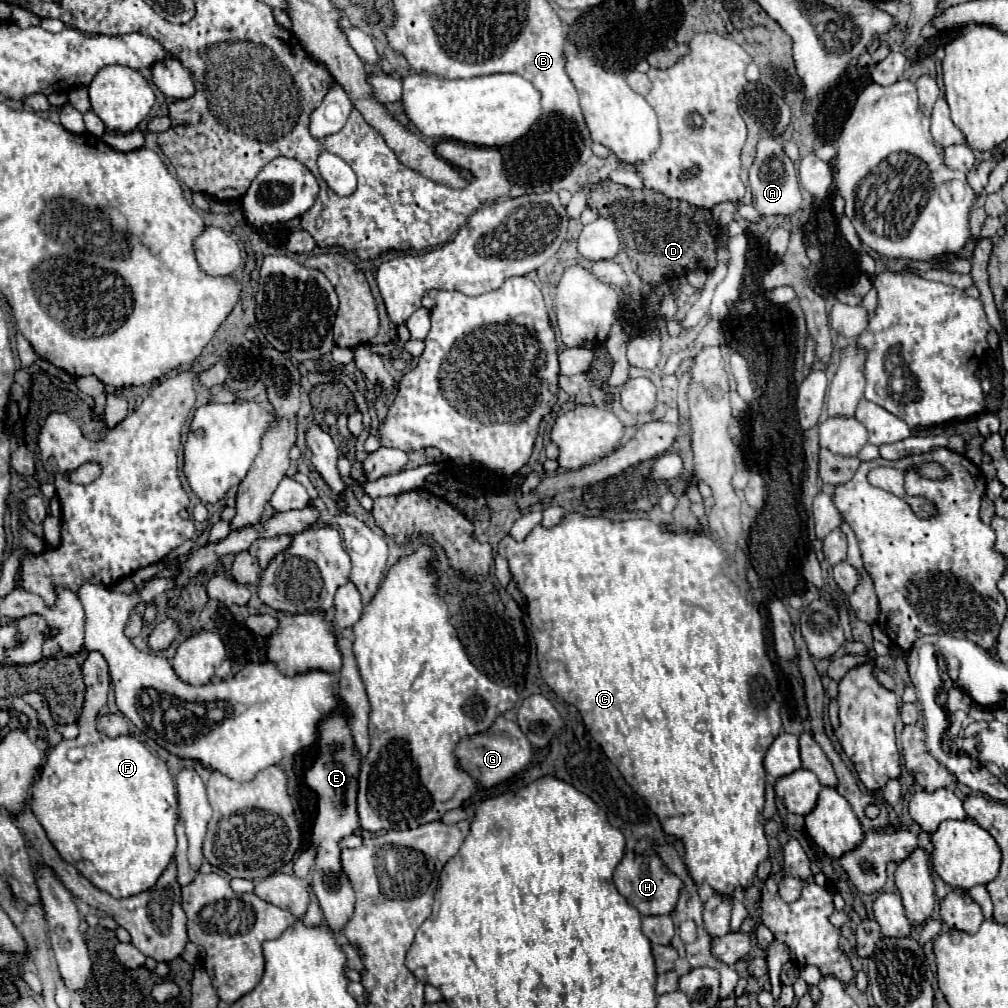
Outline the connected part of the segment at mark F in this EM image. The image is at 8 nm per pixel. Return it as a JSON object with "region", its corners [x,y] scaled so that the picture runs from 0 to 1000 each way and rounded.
{"region":[[[89,647],[83,661],[81,661],[81,669],[83,669],[83,679],[85,679],[85,690],[83,690],[83,702],[81,702],[81,708],[77,712],[77,722],[79,722],[79,728],[77,732],[73,734],[62,734],[48,750],[48,756],[44,758],[44,762],[40,764],[40,768],[36,770],[34,778],[32,778],[32,804],[38,812],[38,815],[42,817],[42,821],[46,823],[46,829],[50,831],[50,835],[54,837],[54,841],[58,843],[58,847],[69,855],[71,859],[77,861],[79,867],[83,867],[95,881],[107,885],[109,889],[113,891],[127,891],[127,889],[133,889],[133,887],[139,887],[147,881],[151,881],[155,877],[155,873],[159,871],[159,867],[167,861],[167,857],[171,855],[173,851],[173,845],[175,845],[175,827],[173,827],[173,821],[177,817],[177,794],[175,794],[175,778],[173,778],[173,770],[169,768],[165,756],[149,746],[137,732],[133,730],[117,730],[117,732],[107,732],[107,730],[101,730],[97,728],[95,724],[95,712],[91,710],[97,710],[97,704],[99,700],[105,698],[105,688],[107,688],[107,683],[109,683],[109,669],[107,669],[107,659],[103,655],[103,651],[99,647]]]}

